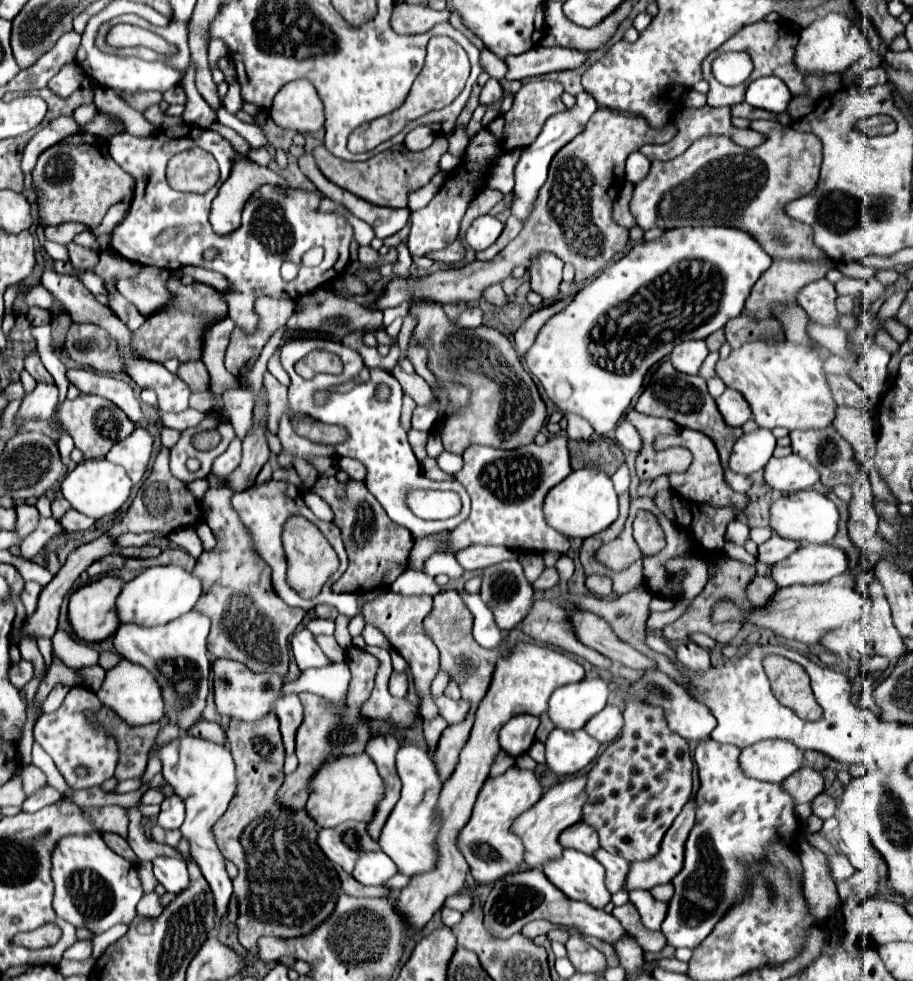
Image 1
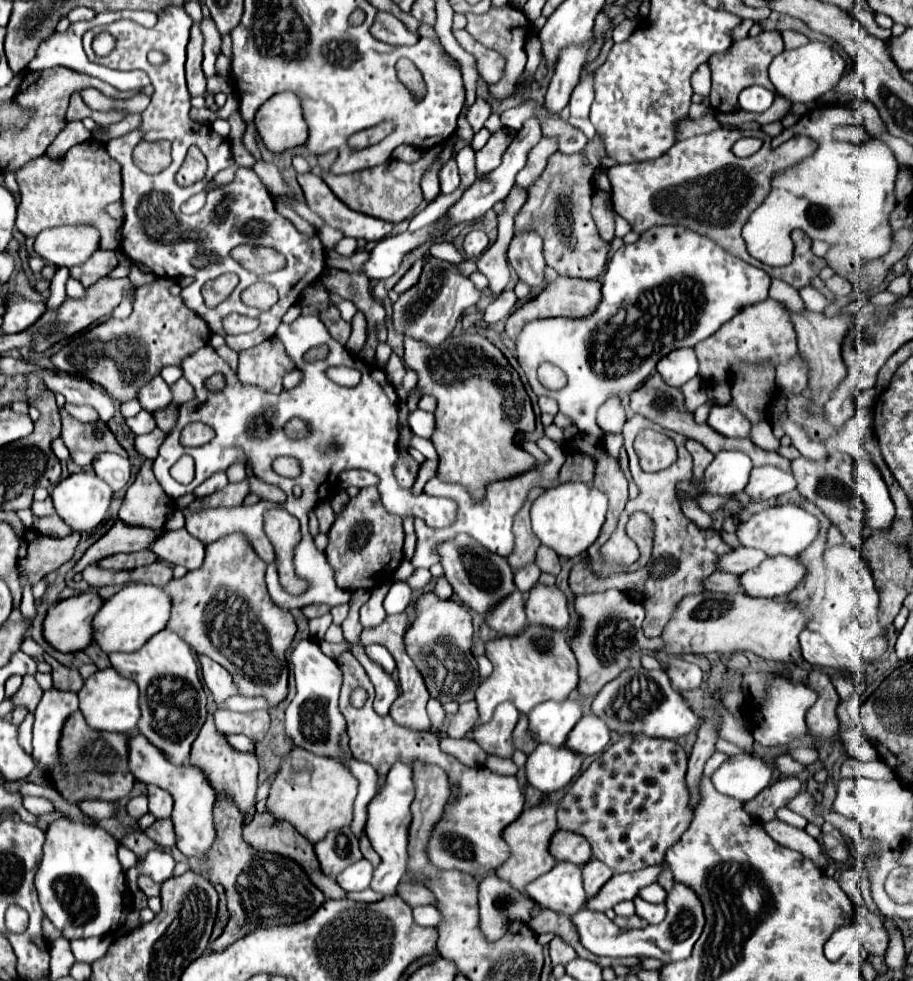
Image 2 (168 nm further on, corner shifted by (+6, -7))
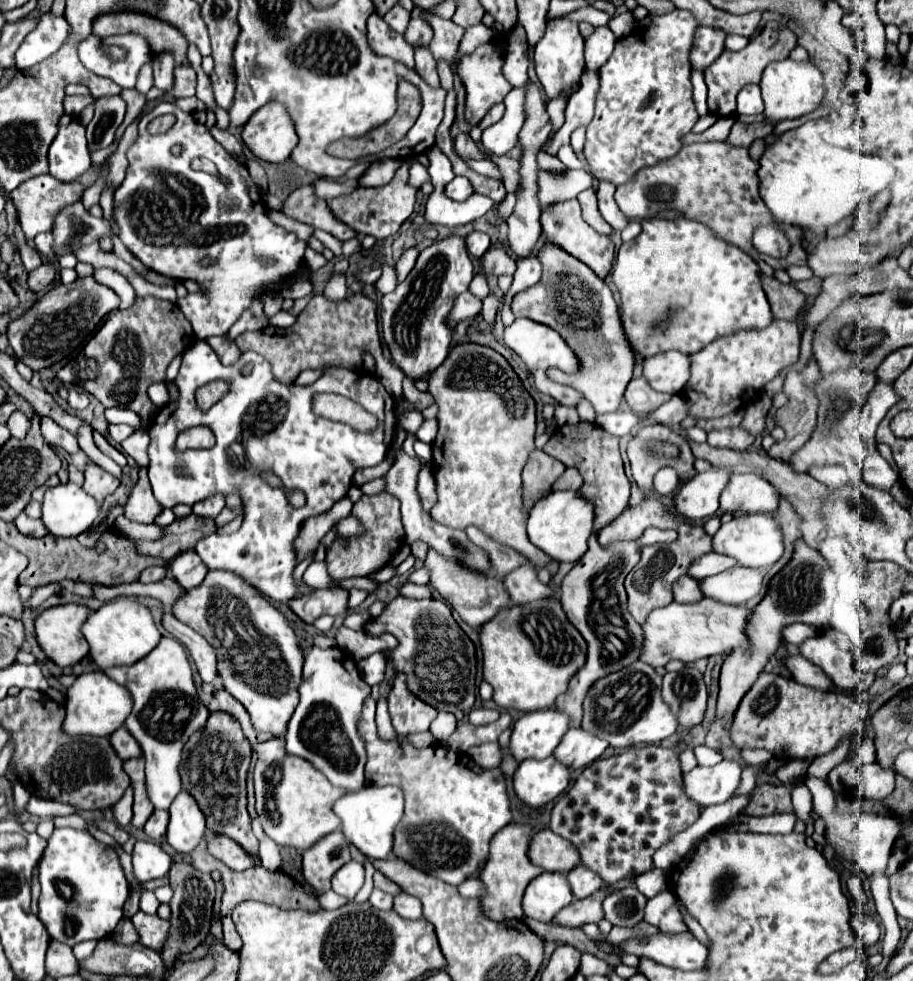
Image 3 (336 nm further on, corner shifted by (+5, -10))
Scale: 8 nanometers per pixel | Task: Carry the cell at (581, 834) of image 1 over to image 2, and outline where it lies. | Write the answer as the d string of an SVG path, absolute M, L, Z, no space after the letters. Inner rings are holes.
M556 831L550 841L550 853L556 861L572 861L576 865L584 865L592 859L590 843L576 833L570 831Z

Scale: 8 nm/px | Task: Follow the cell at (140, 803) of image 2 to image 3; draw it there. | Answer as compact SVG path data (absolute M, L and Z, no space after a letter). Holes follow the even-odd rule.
M129 788L129 790L125 790L121 802L115 802L113 808L111 808L111 810L113 810L113 816L115 816L115 820L117 820L117 824L123 826L123 828L127 828L127 826L131 824L131 816L133 816L131 804L133 804L133 790Z

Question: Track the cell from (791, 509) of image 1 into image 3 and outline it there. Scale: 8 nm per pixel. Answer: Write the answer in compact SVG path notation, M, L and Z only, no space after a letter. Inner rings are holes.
M745 514L735 516L731 522L723 524L717 534L713 536L713 552L725 554L737 560L739 566L747 568L767 568L775 564L783 554L783 540L781 530L777 528L777 522L773 514Z

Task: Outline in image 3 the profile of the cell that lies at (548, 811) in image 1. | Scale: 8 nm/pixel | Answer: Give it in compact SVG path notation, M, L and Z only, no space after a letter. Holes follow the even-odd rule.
M509 824L501 832L497 832L491 840L491 850L485 866L479 872L479 878L485 886L485 898L479 898L483 914L489 916L491 920L513 920L521 918L521 898L527 888L527 884L541 874L543 870L539 866L533 866L527 858L527 848L531 836L537 832L537 828L531 826L521 826L521 824Z

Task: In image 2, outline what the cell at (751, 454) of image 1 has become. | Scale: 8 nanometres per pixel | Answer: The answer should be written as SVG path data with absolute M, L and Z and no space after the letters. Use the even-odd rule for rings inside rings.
M720 451L714 461L708 465L704 479L710 493L718 495L734 495L744 491L750 471L752 459L742 451Z

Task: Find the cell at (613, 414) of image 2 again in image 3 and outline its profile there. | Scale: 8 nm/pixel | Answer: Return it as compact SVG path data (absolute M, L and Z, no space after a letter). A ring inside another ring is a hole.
M541 246L537 260L543 266L541 280L513 296L513 314L517 318L531 318L535 322L551 326L579 358L579 370L575 374L551 368L547 376L559 384L567 384L579 390L595 406L597 414L615 412L623 400L623 392L633 376L635 354L621 330L621 316L613 292L603 278L597 278L589 266L581 260L565 254L559 246Z

